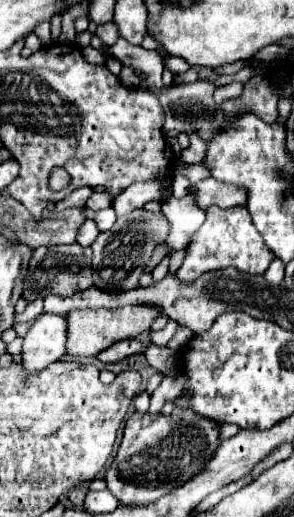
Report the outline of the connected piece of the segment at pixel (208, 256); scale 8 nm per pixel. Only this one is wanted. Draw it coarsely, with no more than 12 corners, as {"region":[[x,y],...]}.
{"region":[[208,207],[176,271],[264,273],[274,259],[248,209]]}

